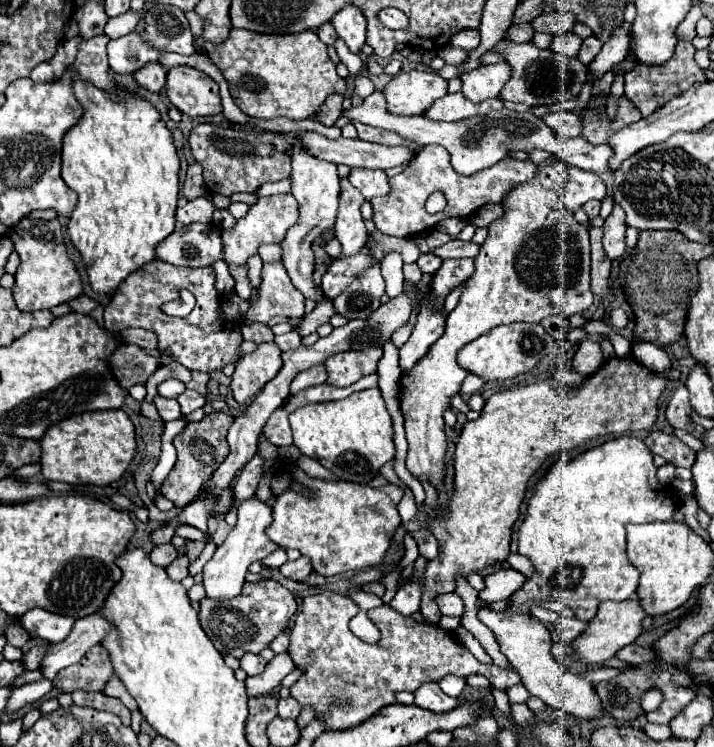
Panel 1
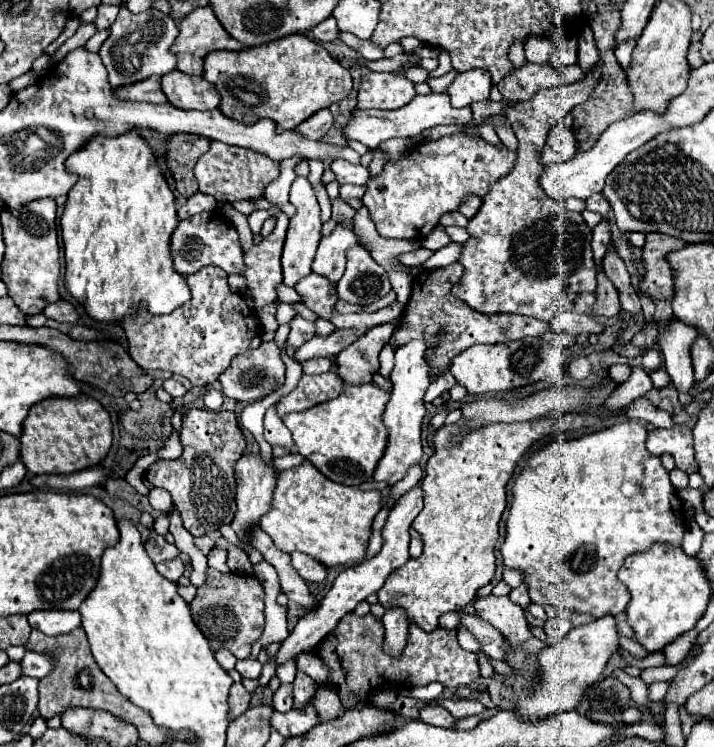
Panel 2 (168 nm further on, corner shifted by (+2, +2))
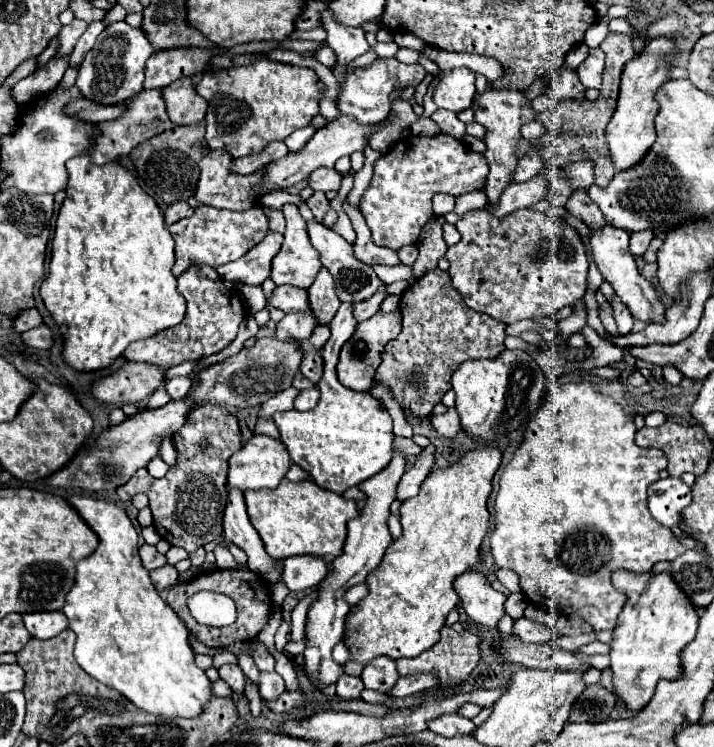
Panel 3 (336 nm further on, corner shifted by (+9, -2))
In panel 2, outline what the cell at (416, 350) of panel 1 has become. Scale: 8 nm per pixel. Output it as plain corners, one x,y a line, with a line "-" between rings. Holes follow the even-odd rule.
414,339
396,351
396,365
390,375
392,393
390,393
390,401
388,401
386,413
384,413
384,425
388,429
388,449
374,471
374,481
386,481
388,485
394,485
396,481
400,481
406,475
406,469
410,465
422,461
420,425
426,415
424,393
430,385
430,379
426,373
428,367
424,361
424,351
426,351
426,345
422,339

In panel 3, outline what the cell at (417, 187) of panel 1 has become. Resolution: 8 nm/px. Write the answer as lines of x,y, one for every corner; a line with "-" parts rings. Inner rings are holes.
439,133
435,137
409,135
399,139
387,155
375,161
373,179
363,193
361,213
371,229
373,243
399,251
405,245
415,245
423,225
435,215
431,199
437,193
465,195
479,191
487,179
487,159
473,151
461,139

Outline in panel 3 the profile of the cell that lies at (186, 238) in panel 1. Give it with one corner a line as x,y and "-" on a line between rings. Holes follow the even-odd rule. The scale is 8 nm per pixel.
255,205
247,211
229,211
229,209
215,209
215,207
197,207
195,213
187,219
169,227
175,239
175,265
173,275
179,277
189,267
209,265
217,269
219,265
231,263
247,253
247,249
255,247
269,231
269,217
265,215
261,205

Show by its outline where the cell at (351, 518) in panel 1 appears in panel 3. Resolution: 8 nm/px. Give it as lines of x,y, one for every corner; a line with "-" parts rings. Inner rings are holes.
283,479
275,489
259,489
245,493
247,513
261,535
267,553
273,559
287,559
293,555
339,557
347,537
347,521
359,515
357,501
343,499
341,495
321,489
311,479
293,483

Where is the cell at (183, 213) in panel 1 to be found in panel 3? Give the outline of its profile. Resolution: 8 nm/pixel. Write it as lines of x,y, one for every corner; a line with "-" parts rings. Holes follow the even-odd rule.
179,201
179,203
173,203
173,205
167,207
167,211
165,211
165,223
173,225
179,219
191,217
191,215
193,215
193,207
189,203
185,203
185,201

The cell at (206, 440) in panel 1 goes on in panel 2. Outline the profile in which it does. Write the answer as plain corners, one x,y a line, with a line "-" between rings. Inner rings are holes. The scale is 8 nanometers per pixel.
188,409
182,415
180,439
184,445
182,457
174,461
156,461
148,467
146,479
170,493
174,507
180,513
184,529
192,537
202,537
226,523
232,523
236,503
234,465
246,449
244,435
238,427
234,411

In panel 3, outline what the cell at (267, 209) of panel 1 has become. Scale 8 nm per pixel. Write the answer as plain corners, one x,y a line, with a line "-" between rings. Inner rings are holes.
307,125
305,129
299,129
299,131
295,131
291,137
287,137
285,143
287,143
289,151
291,151
291,153
297,153
297,151
311,139
311,135
313,135
315,131
317,131
317,129
315,129
313,125

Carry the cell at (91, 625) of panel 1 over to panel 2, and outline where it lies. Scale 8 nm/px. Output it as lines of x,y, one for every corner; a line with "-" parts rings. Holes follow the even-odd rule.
26,651
26,655
20,661
20,667
22,667
22,675
36,677
36,679
46,677
50,673
50,669
52,669
52,665
48,663
48,657
38,655
34,651

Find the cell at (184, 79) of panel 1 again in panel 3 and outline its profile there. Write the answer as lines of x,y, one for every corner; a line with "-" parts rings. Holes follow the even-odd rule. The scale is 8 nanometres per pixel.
177,79
175,83
161,89
167,105
167,115
173,123
193,125
201,123
207,113
207,99
197,95
191,79

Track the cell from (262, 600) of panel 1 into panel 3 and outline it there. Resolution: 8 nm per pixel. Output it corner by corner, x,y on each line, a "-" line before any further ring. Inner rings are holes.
215,569
215,571
207,571
207,573
199,573
195,575
193,579
181,583
181,585
173,585
169,591
167,591
167,597
165,601
171,605
171,609
177,613
177,617
187,625
189,633
201,641
203,645
207,647
221,647
221,645
229,645
229,643
235,643
235,641
251,641
257,637
257,633
265,627
267,623
267,617
269,617
269,611
271,611
271,599
269,599
269,593
263,585
263,579
261,575
255,575
253,571
249,569
-
201,589
207,589
207,591
217,591
217,593
223,593
227,597
233,599
235,607
237,607
237,621
233,625
227,625
227,627
209,627
209,625
201,625
193,619
193,615
189,613
189,607
187,607
187,599
193,597
195,593
199,593

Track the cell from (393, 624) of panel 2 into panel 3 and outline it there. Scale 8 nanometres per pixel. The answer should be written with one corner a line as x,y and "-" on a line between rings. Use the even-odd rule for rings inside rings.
383,655
371,659
363,667
361,679
363,679
363,683
365,683
367,689
375,689
375,691
387,693
395,685
395,681
399,679
397,667
395,667
395,659
383,657

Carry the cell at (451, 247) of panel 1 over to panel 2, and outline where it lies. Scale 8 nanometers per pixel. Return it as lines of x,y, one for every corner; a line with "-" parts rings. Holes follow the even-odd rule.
418,247
418,249
408,251
406,255
402,255
402,265
408,265
408,267
422,265
430,255
432,255
432,251
428,251
428,249
424,249
424,247

